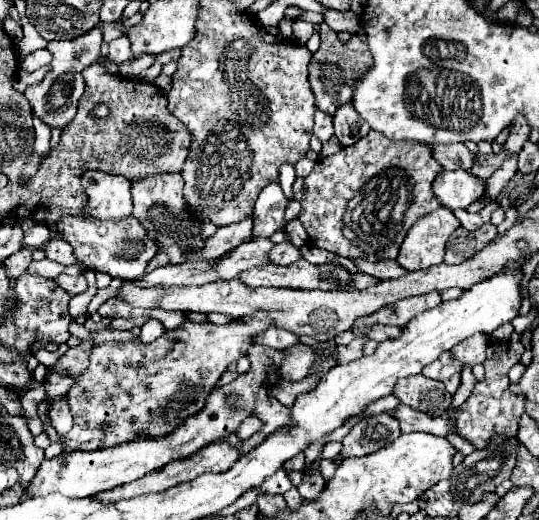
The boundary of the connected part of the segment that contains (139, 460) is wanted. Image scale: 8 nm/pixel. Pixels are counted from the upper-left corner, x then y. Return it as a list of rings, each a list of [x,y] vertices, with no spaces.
[[[254,345],[248,351],[250,357],[250,371],[238,375],[232,383],[224,385],[224,387],[216,387],[214,393],[208,397],[206,407],[194,415],[188,417],[184,421],[184,425],[176,427],[174,433],[170,433],[168,437],[160,437],[160,439],[136,439],[130,443],[122,443],[116,447],[108,447],[102,451],[72,451],[72,453],[62,453],[54,459],[48,459],[42,463],[42,467],[38,469],[38,475],[34,475],[34,481],[28,483],[26,487],[26,497],[34,499],[40,495],[48,495],[48,493],[62,493],[68,495],[70,499],[82,499],[82,497],[92,497],[100,491],[110,491],[118,485],[124,483],[132,483],[140,477],[144,477],[146,473],[164,467],[166,463],[172,463],[176,459],[186,459],[190,455],[194,455],[194,451],[206,447],[212,441],[218,441],[230,433],[234,433],[238,429],[238,425],[250,417],[254,413],[254,393],[260,387],[268,385],[266,379],[266,369],[272,367],[280,367],[282,365],[282,351],[274,351],[270,347],[260,347]]]

